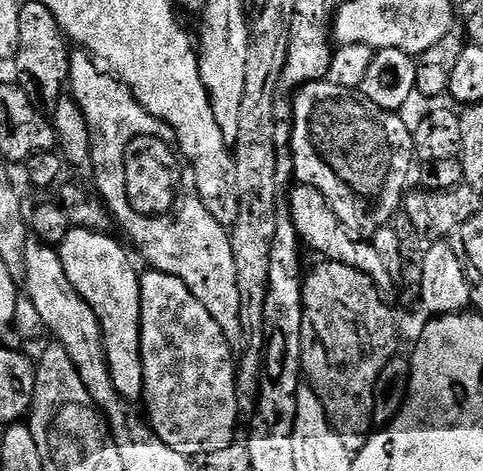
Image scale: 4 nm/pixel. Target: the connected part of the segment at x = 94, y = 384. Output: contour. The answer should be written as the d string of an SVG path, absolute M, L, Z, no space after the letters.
M28 241L25 245L25 273L22 278L22 287L26 295L34 303L38 314L47 334L52 334L51 337L57 344L64 347L66 353L72 359L72 366L75 367L75 374L80 377L80 383L88 390L88 395L93 399L91 402L95 404L101 412L102 410L108 414L108 419L116 427L124 427L128 423L128 419L124 416L124 407L126 407L125 400L121 399L120 394L116 392L116 386L111 377L111 369L108 367L108 359L105 355L104 335L100 328L100 322L97 319L92 307L85 301L79 293L76 292L75 287L67 281L66 273L63 271L63 265L60 261L60 252L55 246L49 245L44 241Z

